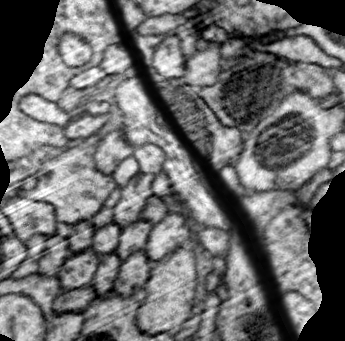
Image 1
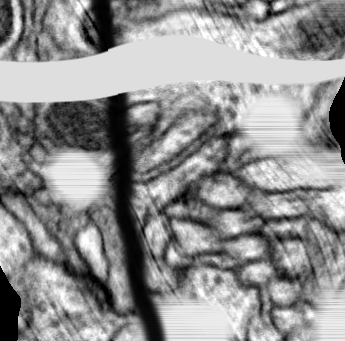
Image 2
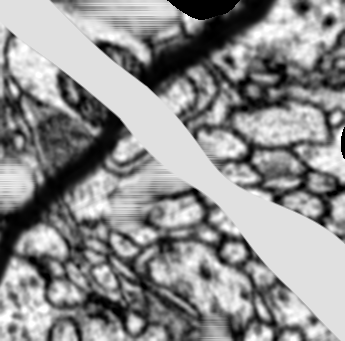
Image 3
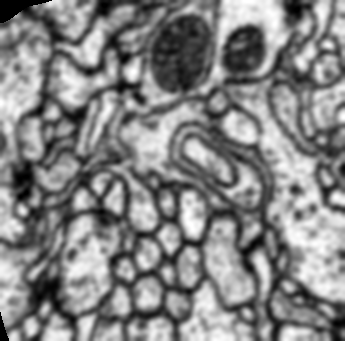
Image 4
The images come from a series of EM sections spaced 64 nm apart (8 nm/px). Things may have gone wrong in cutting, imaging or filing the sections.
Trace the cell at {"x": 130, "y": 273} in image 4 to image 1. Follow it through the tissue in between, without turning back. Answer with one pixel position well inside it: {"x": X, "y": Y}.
{"x": 80, "y": 238}

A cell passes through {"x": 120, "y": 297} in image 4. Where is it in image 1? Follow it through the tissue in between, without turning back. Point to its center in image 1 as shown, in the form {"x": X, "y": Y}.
{"x": 55, "y": 254}

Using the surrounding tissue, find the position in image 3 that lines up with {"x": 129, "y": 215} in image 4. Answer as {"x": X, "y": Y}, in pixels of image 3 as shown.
{"x": 163, "y": 226}

